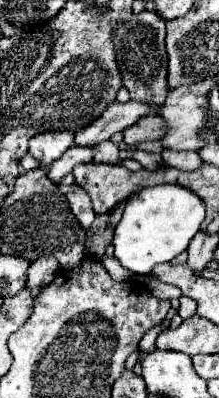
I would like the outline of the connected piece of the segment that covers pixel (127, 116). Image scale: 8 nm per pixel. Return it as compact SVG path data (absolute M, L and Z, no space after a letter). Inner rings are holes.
M112 102L104 114L94 120L90 126L82 128L76 138L74 138L74 144L78 146L94 146L102 140L110 140L116 132L122 132L126 128L130 128L134 122L138 122L140 118L144 116L150 116L150 114L160 114L162 106L146 106L142 102Z

